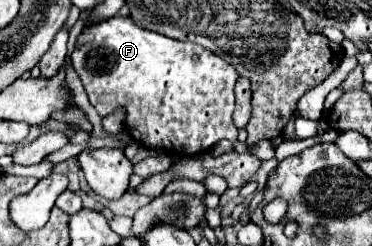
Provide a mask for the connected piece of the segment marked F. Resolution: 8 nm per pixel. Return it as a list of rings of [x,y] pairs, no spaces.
[[[110,17],[100,23],[84,27],[78,35],[76,49],[70,55],[76,73],[88,93],[90,103],[100,117],[112,113],[116,107],[126,109],[126,131],[130,137],[152,149],[160,149],[176,157],[196,157],[206,153],[220,139],[236,141],[238,129],[232,121],[234,113],[234,83],[238,73],[224,59],[194,43],[168,39],[160,33],[148,31],[132,21],[132,17]]]

